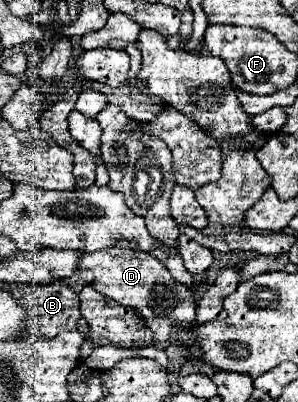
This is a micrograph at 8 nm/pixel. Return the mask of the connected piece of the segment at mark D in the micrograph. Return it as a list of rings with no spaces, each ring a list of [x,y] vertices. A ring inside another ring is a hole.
[[[110,247],[98,253],[80,251],[78,269],[90,269],[94,273],[94,289],[106,297],[112,297],[120,305],[138,309],[138,315],[144,317],[154,331],[156,347],[166,347],[176,327],[190,327],[196,319],[196,303],[190,289],[178,283],[166,265],[160,259],[150,257],[150,253],[122,247]]]

